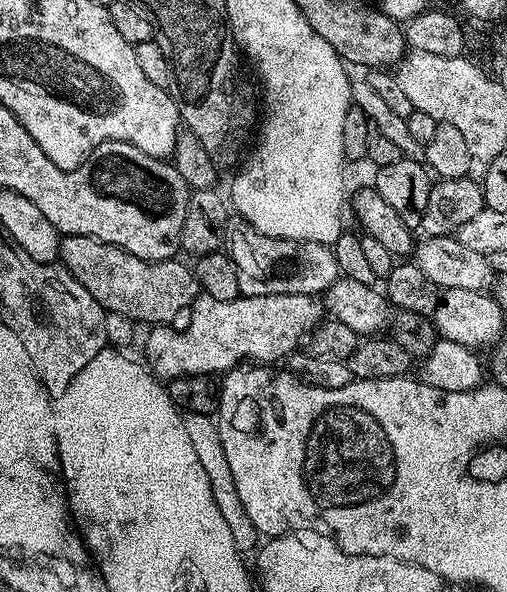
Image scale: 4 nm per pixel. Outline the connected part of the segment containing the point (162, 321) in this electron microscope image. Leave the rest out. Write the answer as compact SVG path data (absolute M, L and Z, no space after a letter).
M63 236L59 242L59 260L67 273L97 298L104 312L124 315L139 326L170 325L201 294L194 271L188 265L186 268L179 258L142 260L94 236Z

